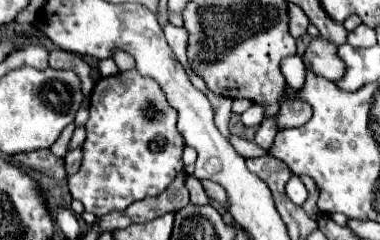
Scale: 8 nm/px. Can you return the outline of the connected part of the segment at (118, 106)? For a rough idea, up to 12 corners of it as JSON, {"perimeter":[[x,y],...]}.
{"perimeter":[[133,69],[91,91],[73,199],[101,217],[165,191],[185,139]]}

